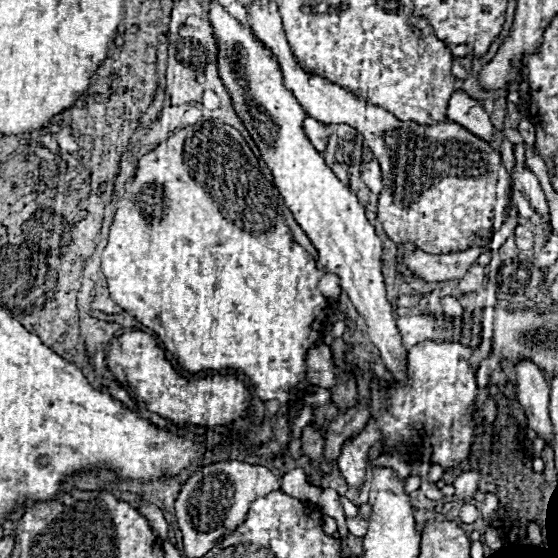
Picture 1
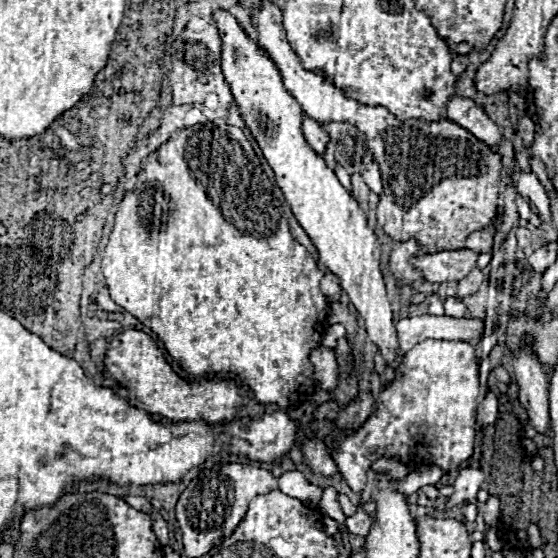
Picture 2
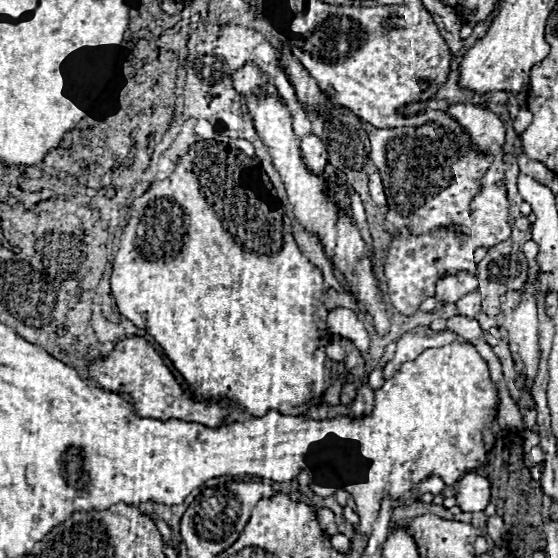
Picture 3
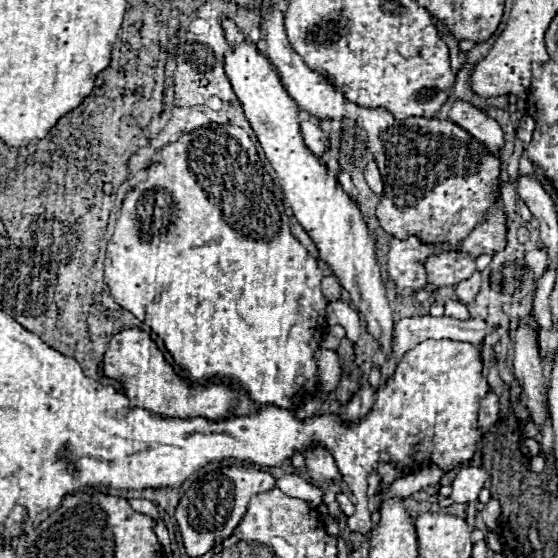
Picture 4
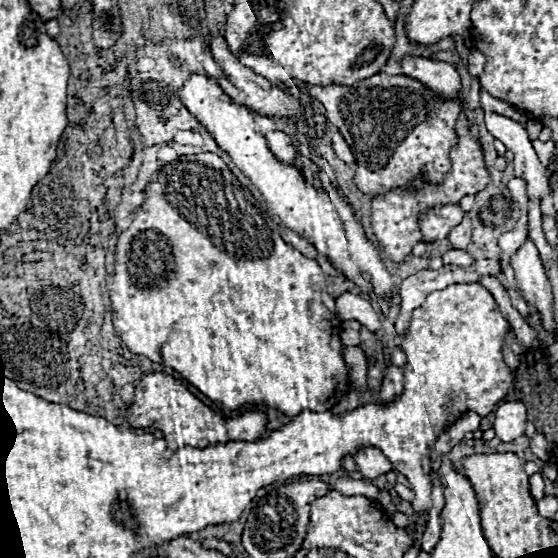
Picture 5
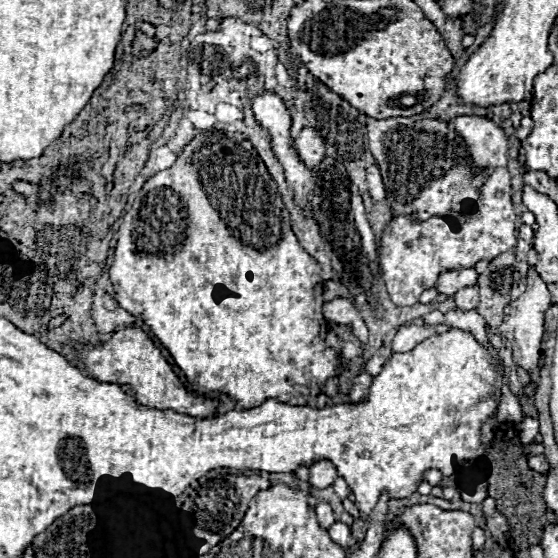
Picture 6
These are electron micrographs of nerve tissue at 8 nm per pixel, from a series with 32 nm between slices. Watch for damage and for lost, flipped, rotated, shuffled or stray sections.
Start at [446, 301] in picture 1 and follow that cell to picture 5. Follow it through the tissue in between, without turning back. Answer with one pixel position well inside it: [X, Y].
[461, 259]

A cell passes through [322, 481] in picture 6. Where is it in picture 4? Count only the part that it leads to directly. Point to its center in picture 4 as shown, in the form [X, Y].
[322, 467]

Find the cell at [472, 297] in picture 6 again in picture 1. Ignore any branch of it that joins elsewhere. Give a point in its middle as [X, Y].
[474, 277]

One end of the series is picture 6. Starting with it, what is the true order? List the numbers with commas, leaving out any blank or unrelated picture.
6, 3, 5, 4, 2, 1

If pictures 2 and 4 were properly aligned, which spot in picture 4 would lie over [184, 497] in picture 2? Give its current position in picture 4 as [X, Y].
[184, 497]

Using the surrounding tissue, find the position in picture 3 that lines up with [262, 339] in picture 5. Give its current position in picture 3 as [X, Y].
[248, 332]

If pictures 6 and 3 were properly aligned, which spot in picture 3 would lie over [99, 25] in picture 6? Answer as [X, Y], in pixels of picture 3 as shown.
[101, 34]

